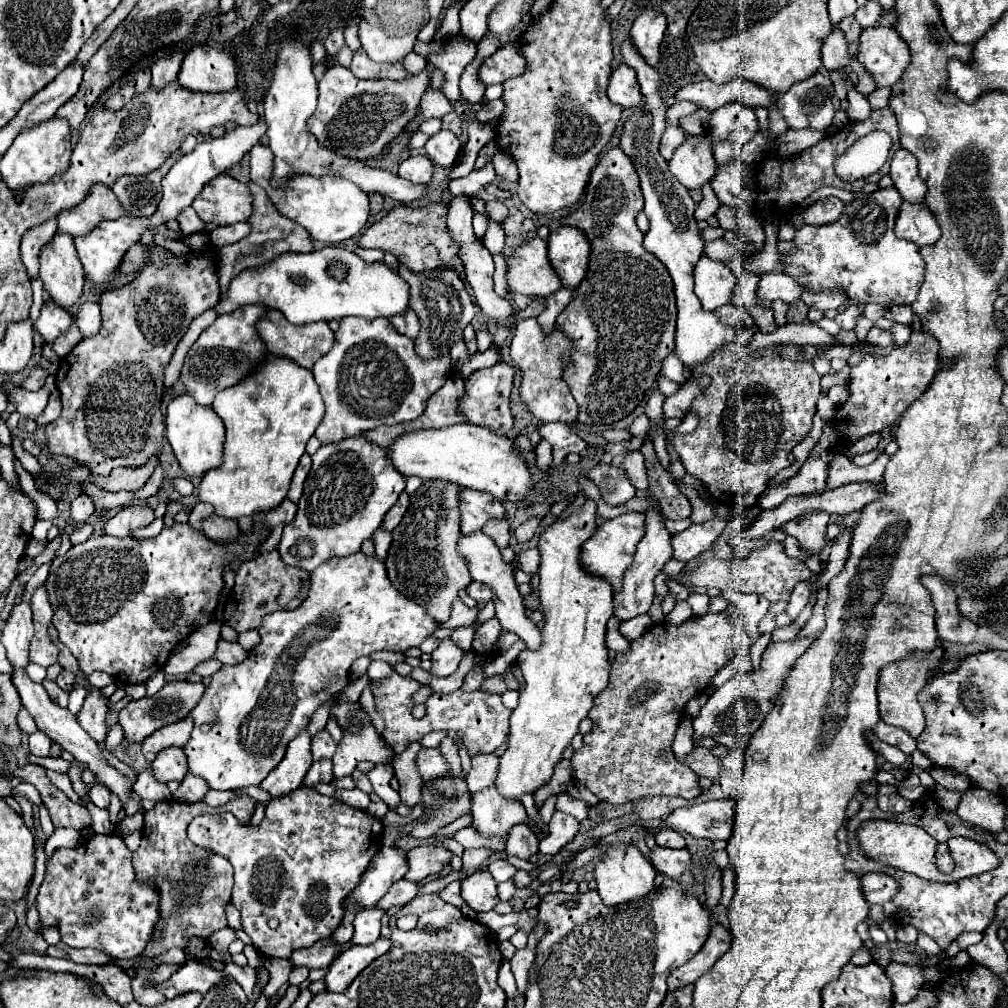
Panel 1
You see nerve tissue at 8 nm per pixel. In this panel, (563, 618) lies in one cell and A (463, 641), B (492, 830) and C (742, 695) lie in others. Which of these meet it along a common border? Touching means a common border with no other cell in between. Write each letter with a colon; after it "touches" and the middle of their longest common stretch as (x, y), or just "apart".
A: apart
B: touches (504, 797)
C: apart

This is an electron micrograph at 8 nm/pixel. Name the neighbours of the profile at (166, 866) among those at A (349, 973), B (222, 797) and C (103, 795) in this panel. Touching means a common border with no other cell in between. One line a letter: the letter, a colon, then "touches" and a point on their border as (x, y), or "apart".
A: apart
B: touches (220, 804)
C: apart

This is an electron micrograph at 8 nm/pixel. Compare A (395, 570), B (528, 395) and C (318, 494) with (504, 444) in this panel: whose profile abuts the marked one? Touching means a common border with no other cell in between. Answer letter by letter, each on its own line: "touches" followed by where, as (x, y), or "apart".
A: touches (445, 480)
B: apart
C: touches (393, 465)

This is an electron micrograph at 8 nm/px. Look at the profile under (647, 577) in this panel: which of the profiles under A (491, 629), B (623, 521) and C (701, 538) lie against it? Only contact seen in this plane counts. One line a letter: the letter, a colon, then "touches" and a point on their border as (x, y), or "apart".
A: apart
B: touches (633, 555)
C: touches (672, 546)

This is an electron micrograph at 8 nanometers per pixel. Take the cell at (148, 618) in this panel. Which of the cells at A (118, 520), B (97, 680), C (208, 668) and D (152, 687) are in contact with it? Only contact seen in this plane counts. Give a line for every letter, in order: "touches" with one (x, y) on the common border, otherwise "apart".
A: touches (117, 537)
B: touches (103, 672)
C: apart
D: touches (152, 674)

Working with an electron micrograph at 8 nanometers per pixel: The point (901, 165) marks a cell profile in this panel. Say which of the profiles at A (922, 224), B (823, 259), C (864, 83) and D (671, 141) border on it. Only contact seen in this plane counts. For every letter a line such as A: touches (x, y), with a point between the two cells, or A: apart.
A: touches (912, 202)
B: touches (899, 193)
C: apart
D: apart

